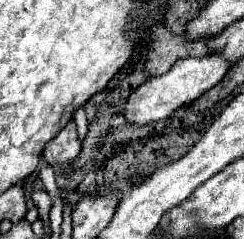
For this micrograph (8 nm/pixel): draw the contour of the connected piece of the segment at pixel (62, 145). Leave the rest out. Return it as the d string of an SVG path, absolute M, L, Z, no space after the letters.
M70 119L56 135L52 141L46 143L42 157L48 165L64 165L68 161L72 161L80 151L80 141L76 135L76 125Z

